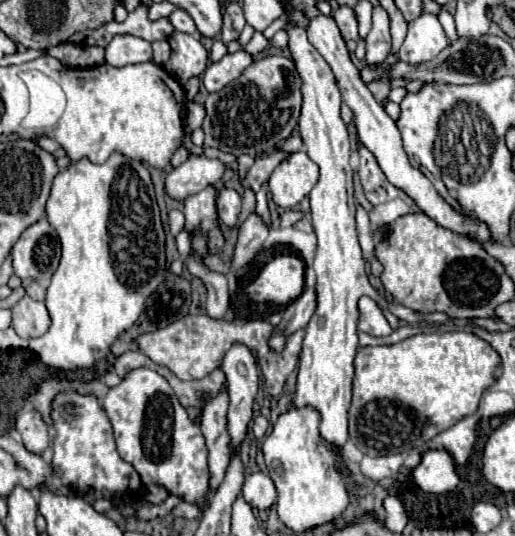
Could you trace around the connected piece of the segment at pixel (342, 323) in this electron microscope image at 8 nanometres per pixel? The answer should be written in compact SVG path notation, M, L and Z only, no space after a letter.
M286 27L290 35L290 53L296 63L296 69L302 79L302 115L300 115L300 135L306 145L308 157L318 165L320 177L314 189L310 191L310 211L312 223L318 237L318 249L314 259L316 271L316 293L318 307L312 315L302 353L300 353L300 369L296 381L296 407L312 407L320 413L320 439L330 445L334 455L338 457L336 469L348 479L348 467L342 457L342 445L348 441L348 407L352 399L352 375L354 375L354 355L358 349L358 299L369 296L379 304L381 309L389 310L399 320L408 324L421 321L441 324L449 320L444 313L420 313L396 303L394 299L381 297L368 283L364 271L364 259L356 237L356 221L354 221L354 189L352 189L352 167L350 167L350 139L344 121L340 119L340 89L336 85L332 69L320 57L320 53L308 43L304 27Z

